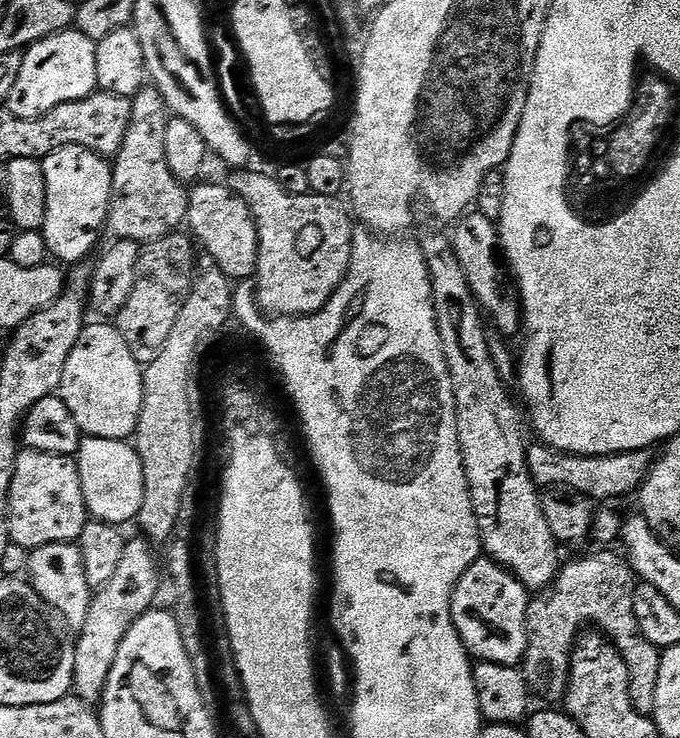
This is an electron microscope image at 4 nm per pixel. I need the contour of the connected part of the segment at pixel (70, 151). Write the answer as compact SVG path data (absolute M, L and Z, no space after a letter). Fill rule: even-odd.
M62 146L54 150L43 161L46 178L46 218L44 219L44 241L53 257L65 260L68 266L87 261L96 244L96 231L110 220L112 203L112 165L105 157L94 154L82 146Z

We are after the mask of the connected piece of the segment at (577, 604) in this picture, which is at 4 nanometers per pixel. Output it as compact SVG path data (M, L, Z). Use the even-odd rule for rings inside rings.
M596 550L593 556L584 556L581 560L570 561L569 564L567 561L556 573L556 579L529 599L526 614L528 645L522 661L522 671L524 681L528 684L528 691L533 697L541 696L544 700L563 701L564 693L568 690L568 675L572 669L572 650L586 626L591 626L607 636L622 654L630 674L630 698L643 716L651 717L654 710L654 689L658 687L661 649L654 647L644 637L638 626L638 618L634 618L634 590L637 583L637 577L623 555L615 556L612 550Z

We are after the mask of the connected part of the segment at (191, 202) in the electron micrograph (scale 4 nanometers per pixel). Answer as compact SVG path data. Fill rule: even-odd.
M197 183L188 192L187 227L201 249L208 251L213 265L222 270L233 282L248 282L255 277L258 262L256 223L243 198L231 187L220 184ZM196 188L196 189L194 189ZM194 189L194 190L193 190ZM204 247L204 248L203 248Z

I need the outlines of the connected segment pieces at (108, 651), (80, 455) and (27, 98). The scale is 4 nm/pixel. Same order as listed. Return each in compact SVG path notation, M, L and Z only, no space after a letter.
M143 538L129 539L122 550L122 558L118 561L116 571L106 586L95 589L90 602L90 614L86 614L86 622L78 629L74 640L74 678L72 687L74 695L89 706L99 705L104 699L106 678L110 676L110 666L118 654L118 646L130 626L142 614L153 607L156 595L162 584L162 568L156 565L153 545Z
M84 436L74 459L91 519L124 526L127 520L139 517L144 501L144 463L128 440Z
M75 30L59 32L31 44L24 52L22 74L18 74L18 82L8 99L8 113L33 120L54 110L54 106L62 106L62 102L78 102L91 96L98 88L96 45L97 41Z

